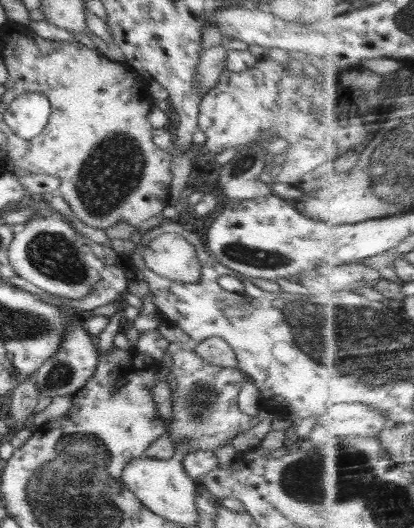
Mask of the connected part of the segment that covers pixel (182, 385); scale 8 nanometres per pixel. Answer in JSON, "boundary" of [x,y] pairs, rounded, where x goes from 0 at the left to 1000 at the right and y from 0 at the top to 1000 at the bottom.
{"boundary":[[[428,665],[413,676],[423,739],[413,742],[413,795],[403,818],[389,824],[348,860],[370,869],[413,869],[423,841],[435,837],[454,856],[510,854],[556,843],[575,820],[589,820],[626,801],[618,788],[577,777],[572,748],[599,712],[572,697],[531,695],[493,684],[471,665]]]}

